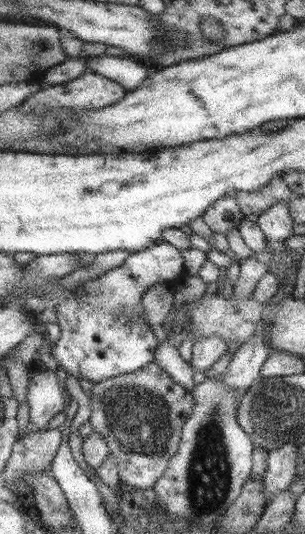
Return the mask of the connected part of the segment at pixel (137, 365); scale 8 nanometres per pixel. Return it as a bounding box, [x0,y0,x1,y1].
[53,240,185,383]

